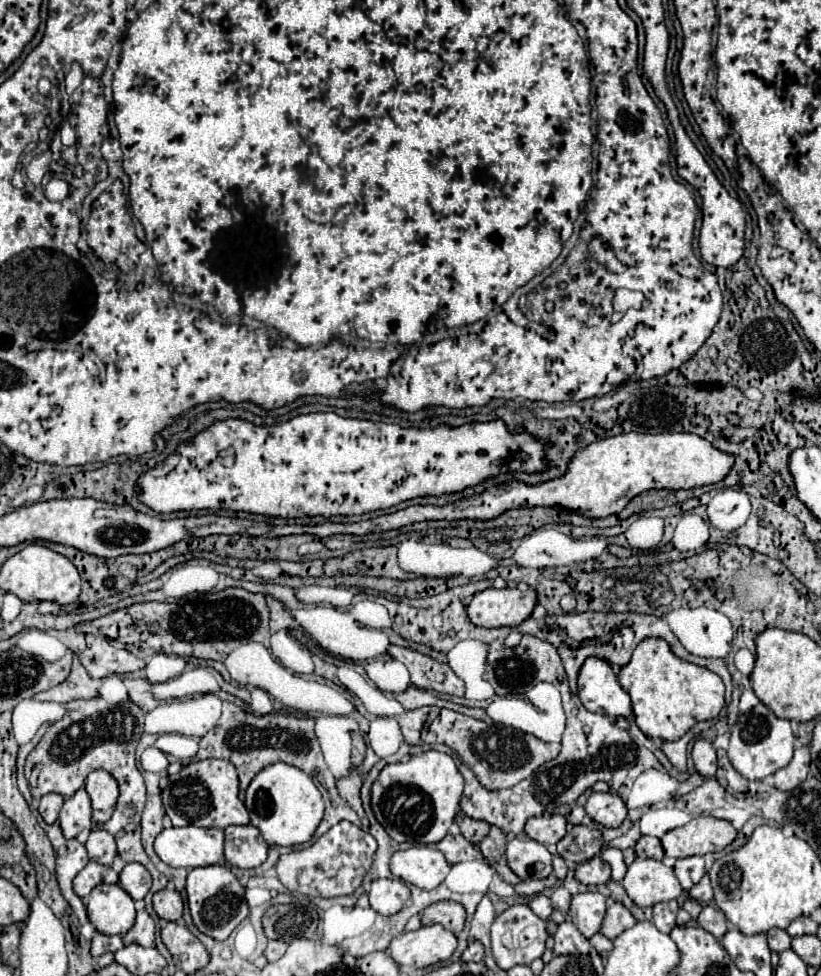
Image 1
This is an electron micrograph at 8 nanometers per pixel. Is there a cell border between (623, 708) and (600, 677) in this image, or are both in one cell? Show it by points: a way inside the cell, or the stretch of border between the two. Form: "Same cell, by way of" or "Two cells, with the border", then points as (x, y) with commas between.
Same cell, by way of (610, 703)

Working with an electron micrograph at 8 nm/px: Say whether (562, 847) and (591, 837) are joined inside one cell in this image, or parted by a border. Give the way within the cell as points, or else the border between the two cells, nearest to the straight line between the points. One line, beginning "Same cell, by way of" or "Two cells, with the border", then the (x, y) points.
Same cell, by way of (571, 834)

